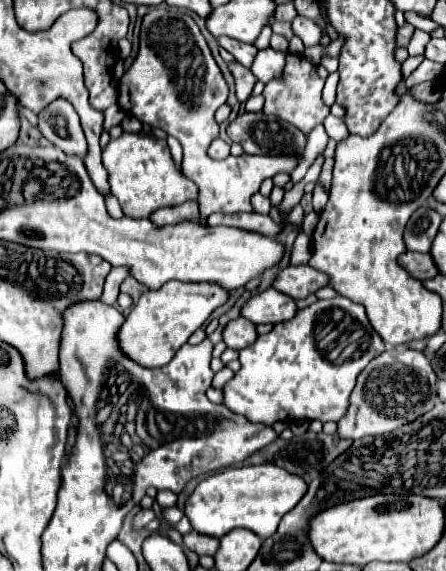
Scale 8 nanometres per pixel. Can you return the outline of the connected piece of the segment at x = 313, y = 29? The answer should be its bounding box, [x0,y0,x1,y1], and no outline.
[292,17,322,47]

